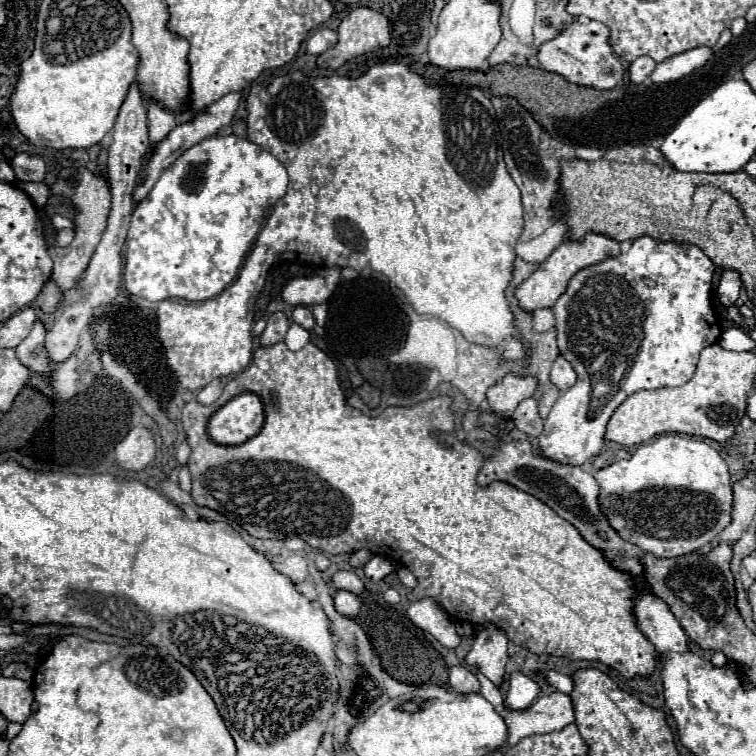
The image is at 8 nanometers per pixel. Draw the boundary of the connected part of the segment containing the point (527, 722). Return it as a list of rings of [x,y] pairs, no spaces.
[[[553,692],[541,696],[527,714],[507,714],[509,746],[531,734],[547,734],[563,730],[563,726],[575,722],[573,700],[569,694]]]

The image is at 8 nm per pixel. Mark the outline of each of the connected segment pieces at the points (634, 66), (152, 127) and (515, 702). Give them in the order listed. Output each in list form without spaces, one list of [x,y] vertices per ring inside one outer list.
[[[649,56],[637,58],[629,66],[629,78],[631,78],[631,82],[635,82],[635,84],[645,82],[651,76],[651,72],[655,70],[655,66],[657,66],[657,62],[653,58],[649,58]]]
[[[159,104],[147,108],[147,120],[149,120],[149,140],[151,140],[151,144],[161,142],[177,126],[177,114],[163,110]]]
[[[513,672],[509,676],[509,690],[505,694],[503,706],[507,710],[525,712],[533,706],[533,700],[539,696],[539,692],[541,692],[541,686],[537,680],[533,680],[523,672]]]

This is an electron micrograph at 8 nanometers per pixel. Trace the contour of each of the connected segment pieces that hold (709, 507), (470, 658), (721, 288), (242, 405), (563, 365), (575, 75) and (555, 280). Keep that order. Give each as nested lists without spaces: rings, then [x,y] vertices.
[[[661,434],[653,438],[653,442],[639,446],[629,460],[619,460],[603,470],[593,472],[593,476],[601,486],[599,504],[611,526],[621,534],[621,538],[637,544],[641,550],[653,556],[677,558],[689,554],[697,548],[703,548],[707,542],[713,542],[715,536],[731,524],[733,488],[727,464],[717,450],[701,440],[679,434]]]
[[[487,622],[477,630],[473,648],[467,654],[467,664],[479,668],[493,684],[501,684],[507,664],[507,644],[509,638],[505,630],[493,622]]]
[[[723,270],[716,289],[717,298],[723,306],[733,306],[741,290],[741,276],[737,270]]]
[[[245,392],[219,408],[209,420],[209,436],[217,444],[235,446],[253,438],[263,426],[265,414],[257,394]]]
[[[559,356],[559,358],[555,360],[555,364],[553,364],[553,368],[551,368],[551,380],[553,380],[553,384],[555,384],[561,392],[569,390],[569,388],[577,382],[577,374],[575,374],[573,366],[571,366],[563,356]]]
[[[573,22],[569,24],[557,38],[545,42],[539,46],[537,58],[541,66],[549,72],[557,72],[565,76],[569,82],[583,84],[583,86],[595,86],[601,90],[611,90],[617,86],[619,80],[623,80],[625,68],[621,60],[615,56],[611,44],[609,44],[609,28],[603,22]]]
[[[587,232],[583,240],[567,240],[545,262],[539,264],[539,268],[515,290],[515,296],[519,298],[521,306],[527,312],[535,312],[539,308],[551,308],[555,304],[555,300],[565,292],[565,288],[575,272],[579,272],[583,266],[597,264],[611,254],[619,254],[619,242],[605,234]]]

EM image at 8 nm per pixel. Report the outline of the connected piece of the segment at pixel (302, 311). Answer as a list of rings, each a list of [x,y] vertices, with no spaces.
[[[295,306],[291,318],[293,318],[293,322],[301,324],[301,326],[307,328],[307,330],[313,330],[313,326],[315,326],[315,318],[313,318],[311,310],[305,308],[305,306]]]

